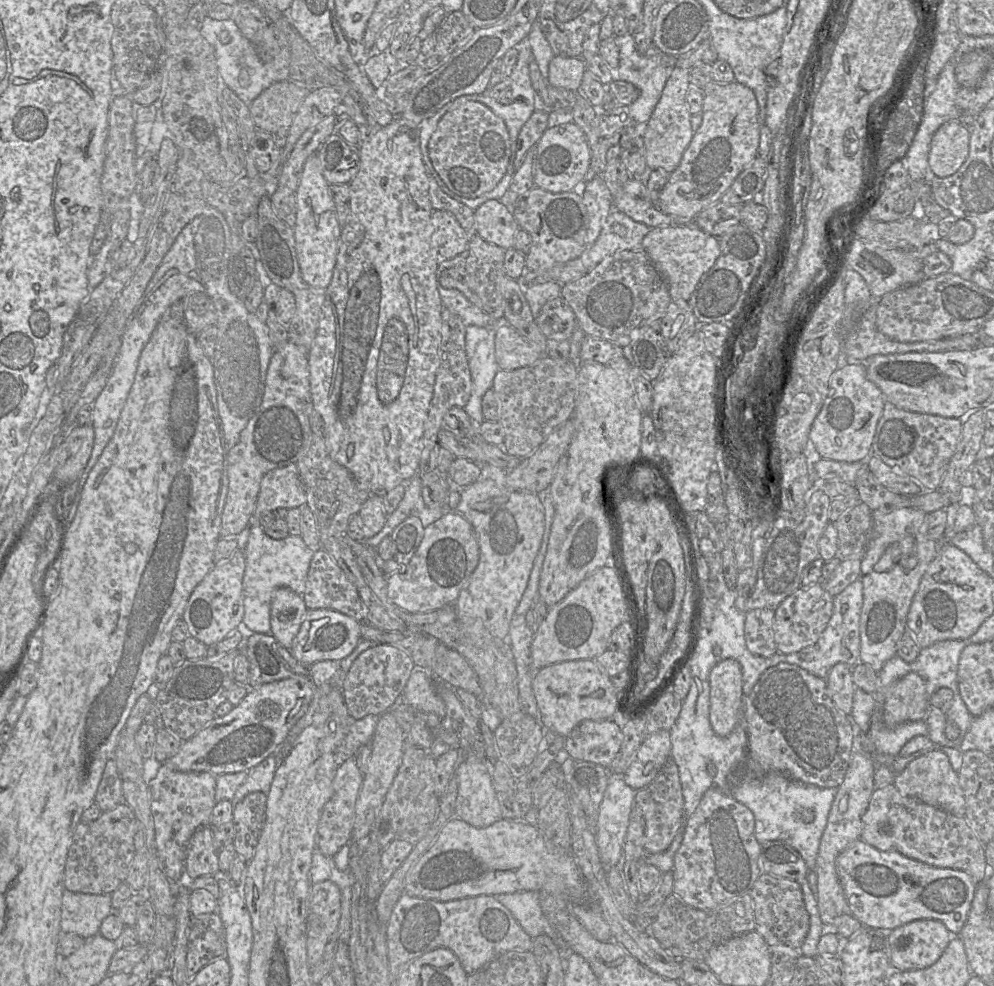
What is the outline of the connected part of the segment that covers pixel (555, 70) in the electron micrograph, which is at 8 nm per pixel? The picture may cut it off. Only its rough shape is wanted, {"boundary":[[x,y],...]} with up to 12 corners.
{"boundary":[[554,56],[547,82],[577,92],[582,83],[582,58]]}

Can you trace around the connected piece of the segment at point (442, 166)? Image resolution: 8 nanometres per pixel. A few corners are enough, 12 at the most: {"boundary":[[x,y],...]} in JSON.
{"boundary":[[467,101],[428,142],[454,194],[494,189],[511,161],[504,121]]}

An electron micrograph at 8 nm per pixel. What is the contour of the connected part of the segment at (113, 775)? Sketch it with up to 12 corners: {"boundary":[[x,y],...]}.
{"boundary":[[116,762],[105,765],[94,802],[102,812],[123,802]]}

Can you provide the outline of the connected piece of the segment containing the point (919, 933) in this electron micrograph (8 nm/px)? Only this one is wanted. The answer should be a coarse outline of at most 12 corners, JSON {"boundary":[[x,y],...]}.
{"boundary":[[939,920],[888,931],[892,969],[933,965],[952,938]]}

